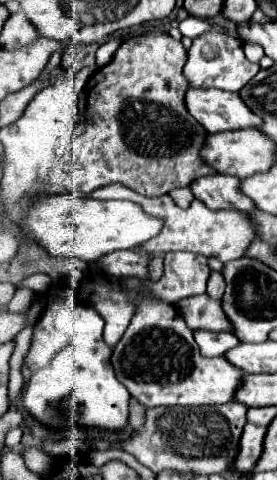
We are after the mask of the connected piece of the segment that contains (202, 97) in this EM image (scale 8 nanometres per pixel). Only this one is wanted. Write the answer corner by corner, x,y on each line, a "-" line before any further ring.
189,89
185,103
189,113
209,133
261,125
261,117
257,117
237,93
227,93
219,89

